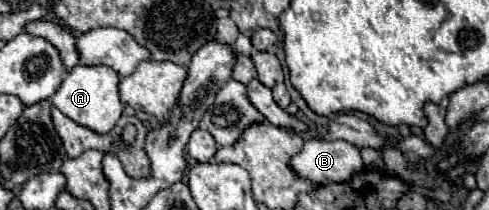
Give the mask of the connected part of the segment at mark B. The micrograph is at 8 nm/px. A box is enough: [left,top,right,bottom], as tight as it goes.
[291,139,365,183]

